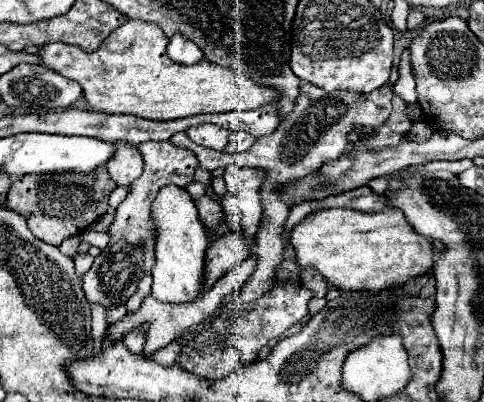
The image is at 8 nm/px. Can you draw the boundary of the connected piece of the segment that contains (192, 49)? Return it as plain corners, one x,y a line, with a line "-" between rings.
178,32
170,38
168,56
174,62
180,62
180,64
196,64
196,62
200,62
204,58
202,50
192,40
182,36
182,34
178,34

